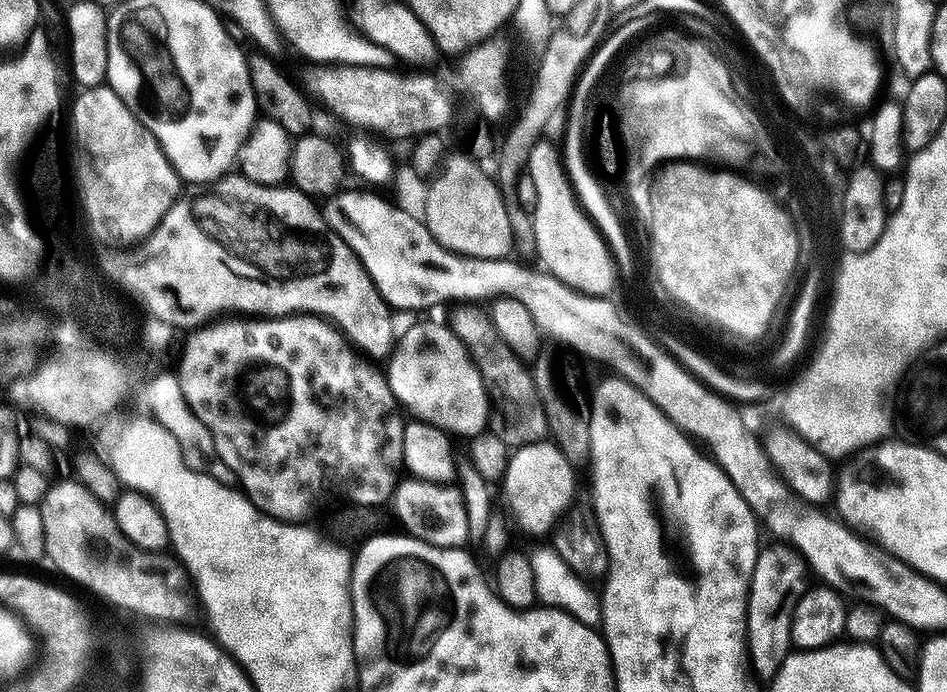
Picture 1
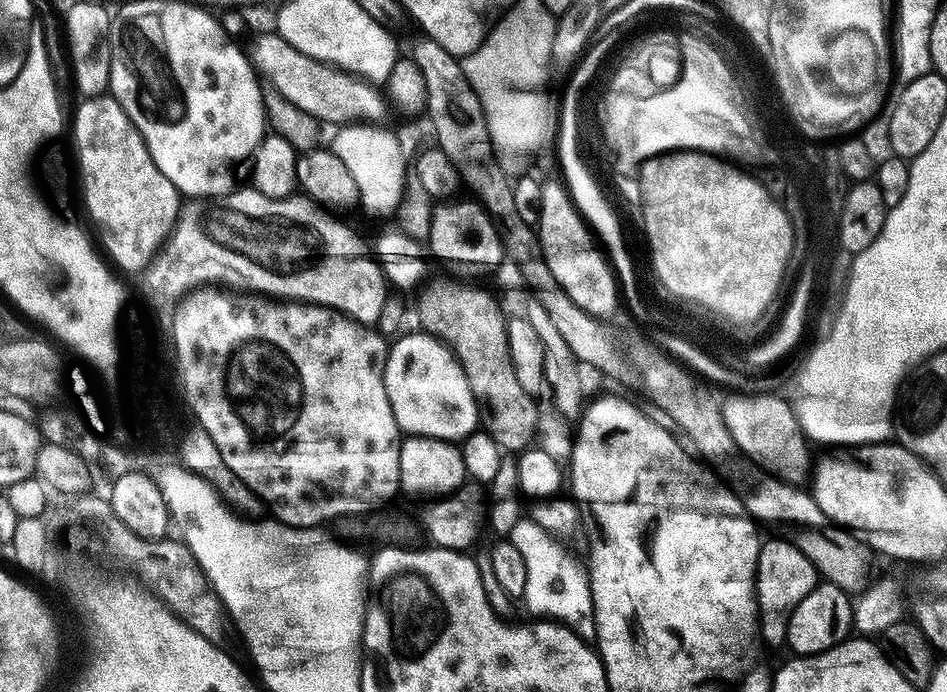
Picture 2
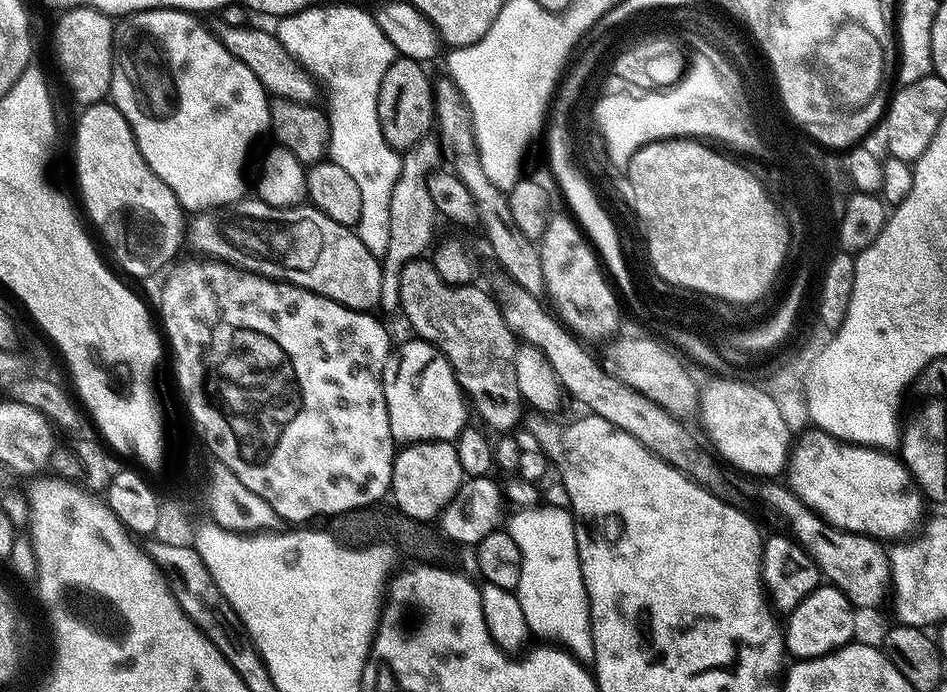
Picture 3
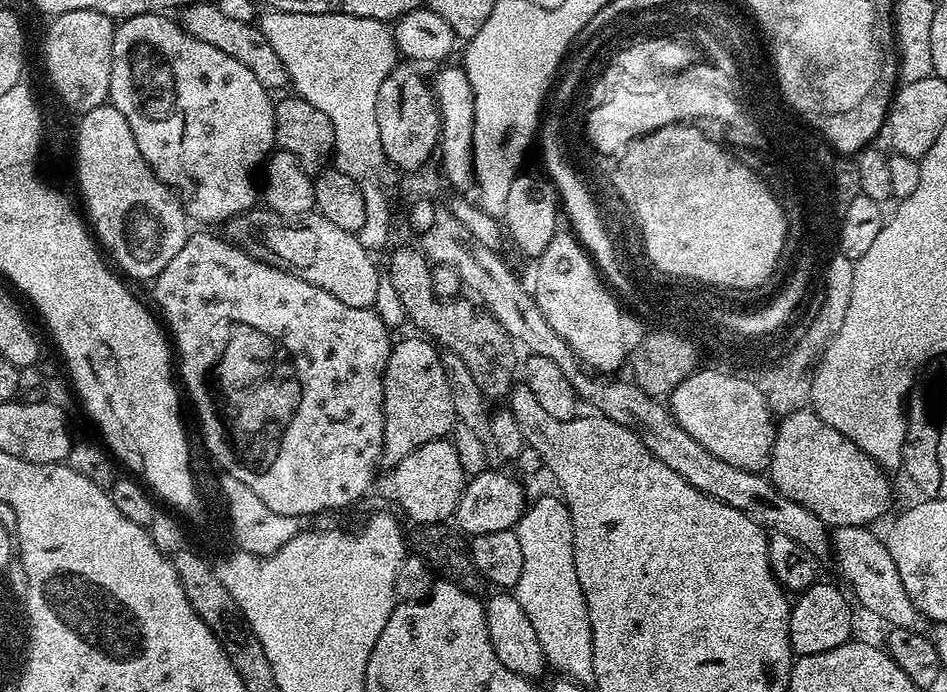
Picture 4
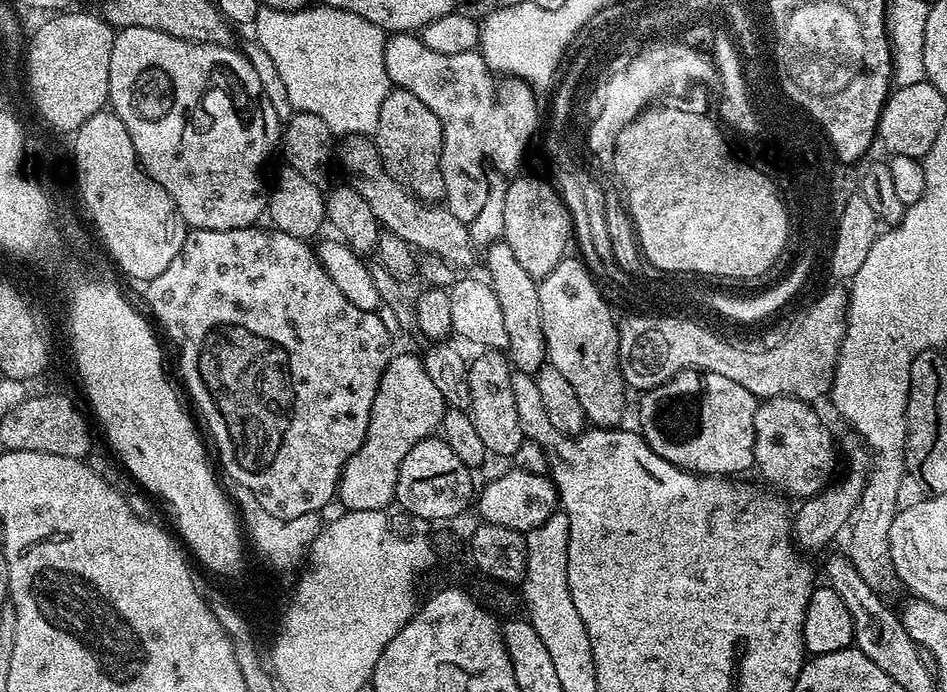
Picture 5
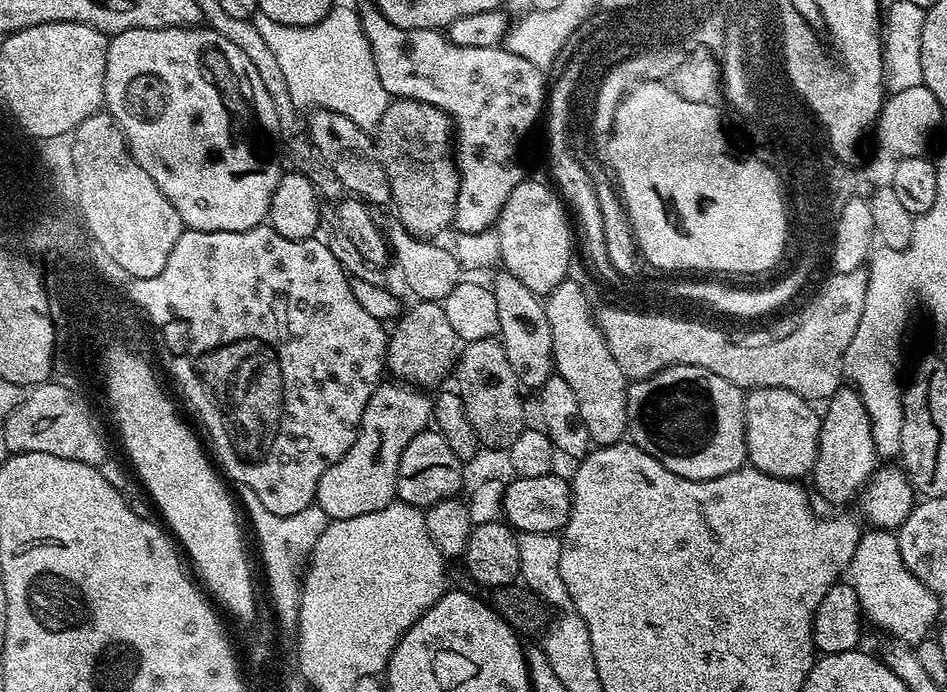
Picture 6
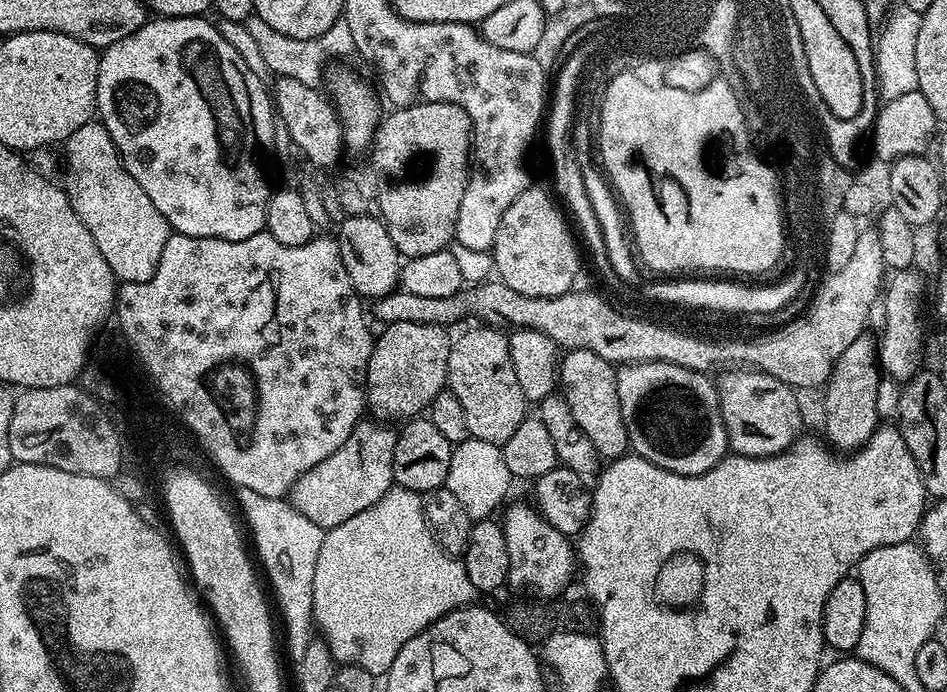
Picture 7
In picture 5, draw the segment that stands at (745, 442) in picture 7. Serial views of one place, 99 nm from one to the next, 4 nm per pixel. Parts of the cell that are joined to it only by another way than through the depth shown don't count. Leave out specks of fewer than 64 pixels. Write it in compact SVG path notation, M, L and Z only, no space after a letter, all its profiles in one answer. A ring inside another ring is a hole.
M769 396L761 399L756 405L754 414L755 467L760 468L761 474L773 484L769 484L773 489L789 497L807 498L815 495L825 487L824 479L827 478L828 471L832 468L832 440L828 437L819 414L812 408L815 407L811 403L795 400L793 396Z

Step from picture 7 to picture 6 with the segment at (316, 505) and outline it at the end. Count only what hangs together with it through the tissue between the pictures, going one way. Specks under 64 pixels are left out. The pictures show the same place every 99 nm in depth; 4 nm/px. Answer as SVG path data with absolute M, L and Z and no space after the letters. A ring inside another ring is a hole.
M381 382L376 385L374 394L370 394L370 402L366 402L366 410L362 410L360 429L346 454L322 474L318 482L315 503L328 515L329 521L349 520L358 518L358 514L370 514L374 510L382 510L397 499L396 475L398 462L402 458L402 450L420 432L429 427L432 418L433 397L427 391L421 390L407 382Z

